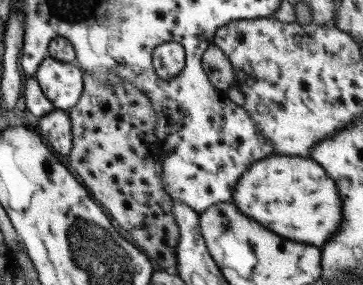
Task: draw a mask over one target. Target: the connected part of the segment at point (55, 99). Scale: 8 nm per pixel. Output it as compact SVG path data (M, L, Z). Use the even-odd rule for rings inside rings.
M46 57L40 62L35 77L53 108L65 112L76 104L83 89L81 70L75 62L66 63Z

